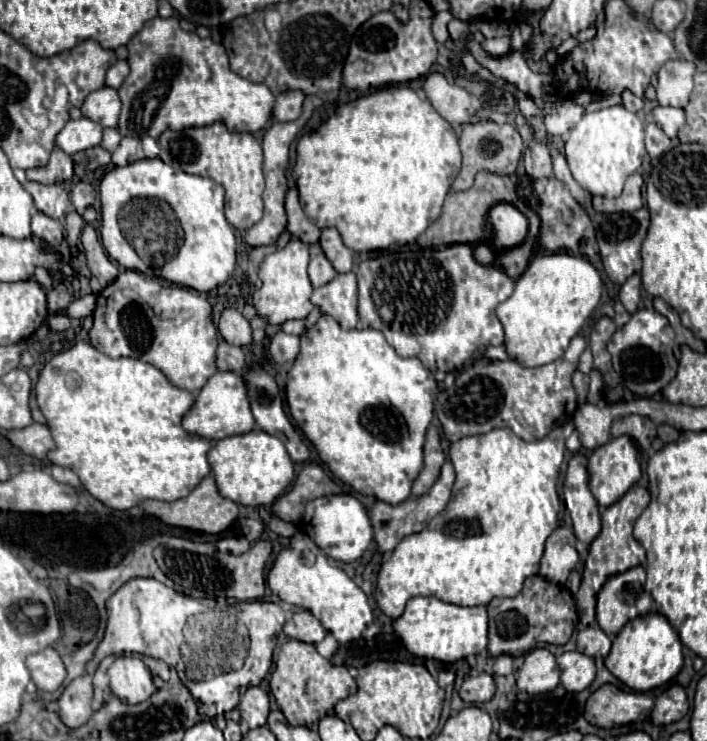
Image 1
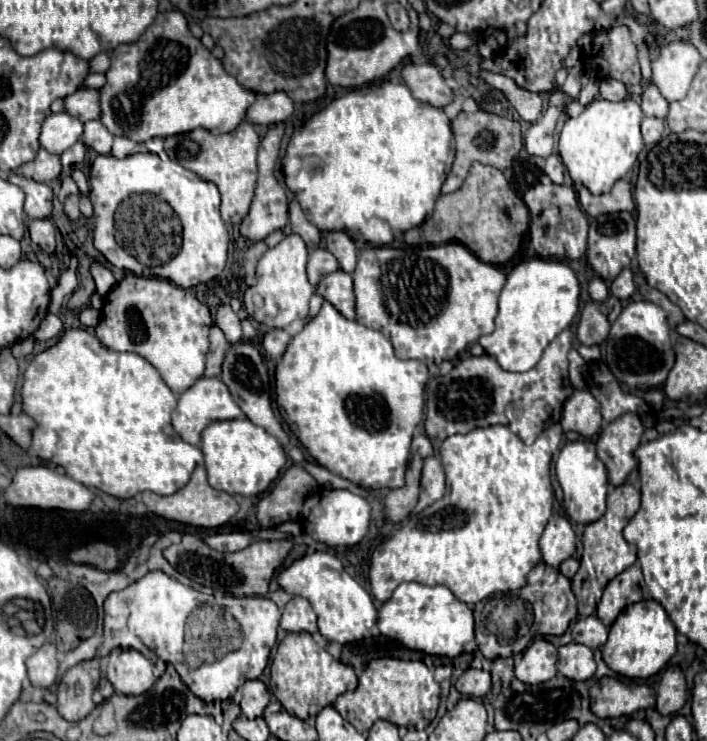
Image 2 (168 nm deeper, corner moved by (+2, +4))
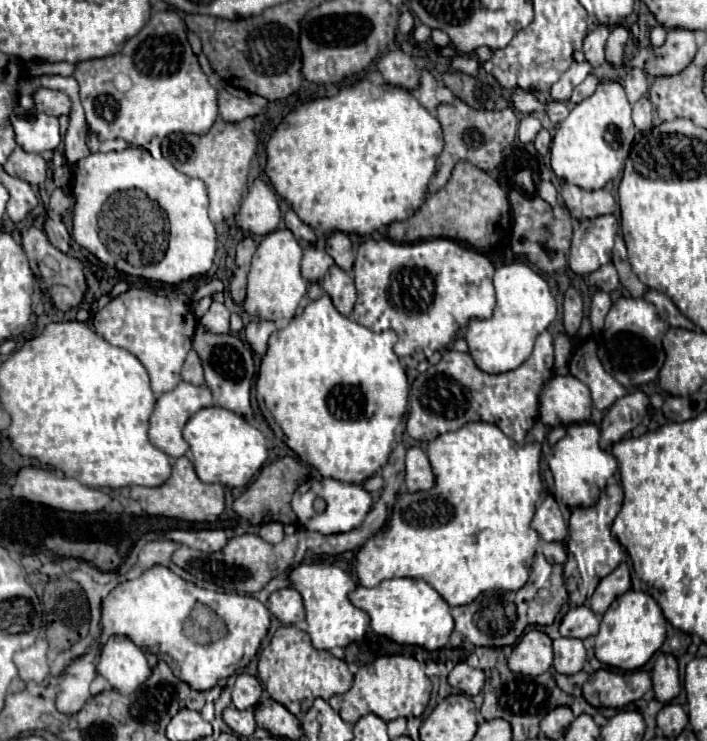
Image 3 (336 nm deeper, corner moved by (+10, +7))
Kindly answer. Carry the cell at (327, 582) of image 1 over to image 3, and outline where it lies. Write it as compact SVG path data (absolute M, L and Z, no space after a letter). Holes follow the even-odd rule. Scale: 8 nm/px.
M322 562L300 564L290 572L290 582L304 598L308 634L318 650L348 646L350 642L356 642L366 634L370 618L348 600L348 594L356 590L356 584L344 570Z

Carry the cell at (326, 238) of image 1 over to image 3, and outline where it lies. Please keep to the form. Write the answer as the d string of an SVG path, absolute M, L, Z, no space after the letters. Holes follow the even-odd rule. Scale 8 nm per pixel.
M334 232L326 242L326 252L334 258L336 266L340 266L344 272L352 270L354 254L352 254L352 242L344 232Z

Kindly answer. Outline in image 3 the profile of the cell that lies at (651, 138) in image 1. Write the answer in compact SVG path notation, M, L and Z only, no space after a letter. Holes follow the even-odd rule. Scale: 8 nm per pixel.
M648 96L640 98L632 106L632 120L634 120L634 126L640 132L650 132L652 130L652 104L650 104Z

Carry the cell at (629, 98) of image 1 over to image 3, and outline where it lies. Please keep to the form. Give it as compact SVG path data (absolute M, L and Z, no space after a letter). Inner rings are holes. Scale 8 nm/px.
M590 74L580 86L576 86L574 88L574 92L572 92L572 102L582 102L584 98L588 98L588 96L592 96L592 92L598 88L598 84L600 84L602 80L598 78L598 76L594 76L594 74Z

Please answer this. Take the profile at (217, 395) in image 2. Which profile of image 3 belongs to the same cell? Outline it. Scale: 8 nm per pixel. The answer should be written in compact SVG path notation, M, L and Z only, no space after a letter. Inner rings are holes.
M182 380L174 390L160 394L158 402L154 406L152 418L150 418L150 440L152 440L152 444L158 446L162 452L166 452L172 458L184 456L184 452L188 450L188 442L182 438L182 430L184 430L184 426L192 414L196 414L198 410L208 408L208 406L212 406L212 392L208 386L194 386L194 384L188 384Z

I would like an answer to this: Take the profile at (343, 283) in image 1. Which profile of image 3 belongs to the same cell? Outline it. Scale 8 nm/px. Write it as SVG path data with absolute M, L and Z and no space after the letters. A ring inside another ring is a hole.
M332 266L324 276L322 288L332 298L336 310L344 316L350 316L356 302L356 290L354 290L352 278L342 268Z

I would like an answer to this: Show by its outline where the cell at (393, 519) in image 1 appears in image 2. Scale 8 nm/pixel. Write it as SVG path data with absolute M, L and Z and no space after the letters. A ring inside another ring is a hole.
M426 457L422 467L422 479L420 479L420 499L414 509L414 513L420 513L430 503L438 501L444 495L444 469L436 457Z

